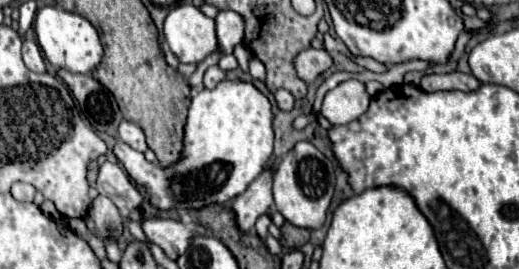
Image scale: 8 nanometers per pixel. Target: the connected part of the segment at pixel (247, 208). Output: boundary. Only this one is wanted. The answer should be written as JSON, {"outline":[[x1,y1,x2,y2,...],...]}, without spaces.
{"outline":[[267,165,261,171,261,175,253,181,253,185,249,185,249,189,245,193,237,195,229,203,229,207,237,215,237,223,243,231,251,231,255,221,273,207,273,191,271,191,273,173,275,173,273,167]]}

